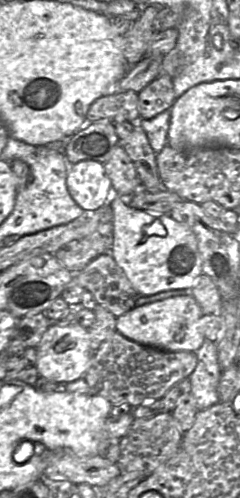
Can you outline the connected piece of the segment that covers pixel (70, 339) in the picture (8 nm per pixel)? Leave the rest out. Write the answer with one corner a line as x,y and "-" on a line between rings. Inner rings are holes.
78,324
50,325
36,348
36,369
39,375
57,384
67,384
84,378
95,354
91,342
92,338
88,329

